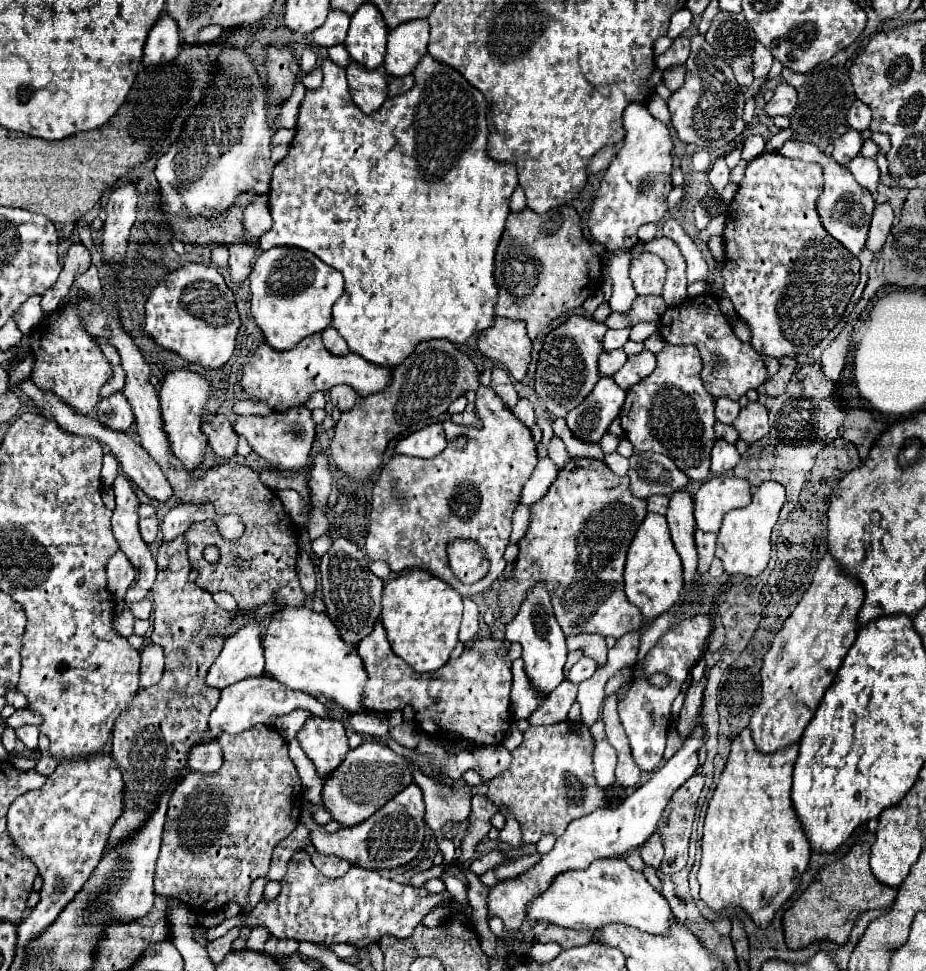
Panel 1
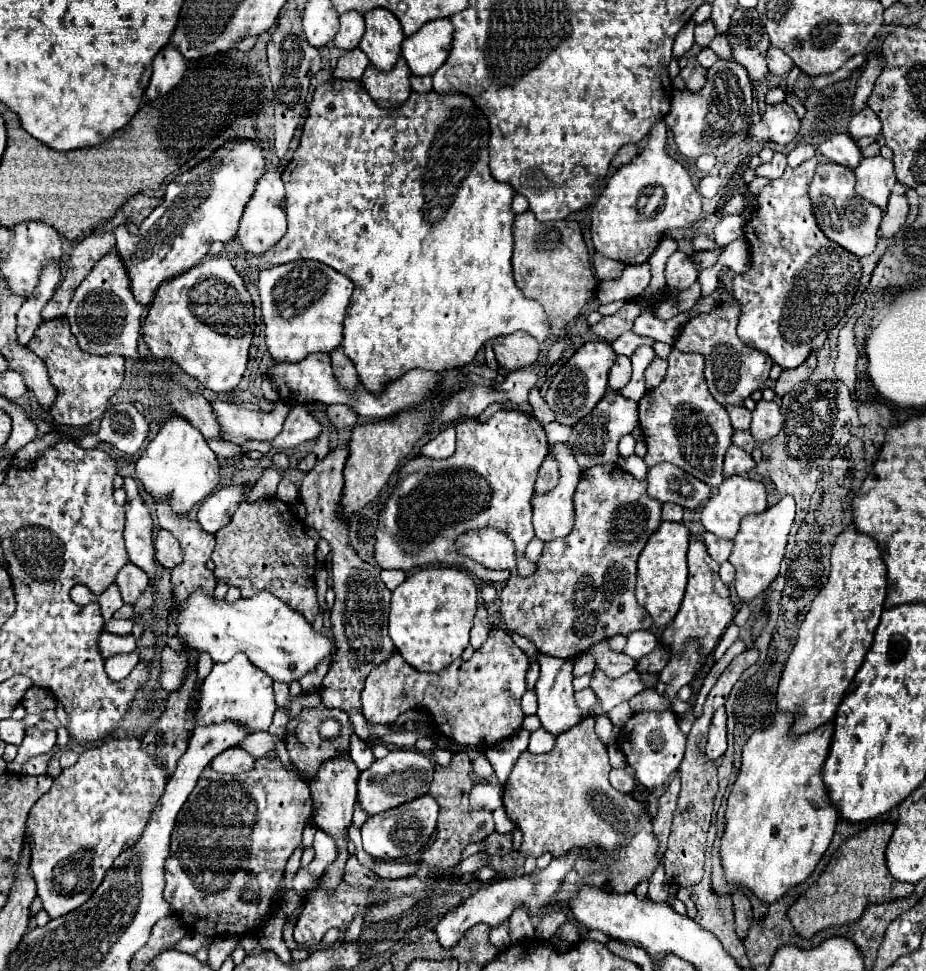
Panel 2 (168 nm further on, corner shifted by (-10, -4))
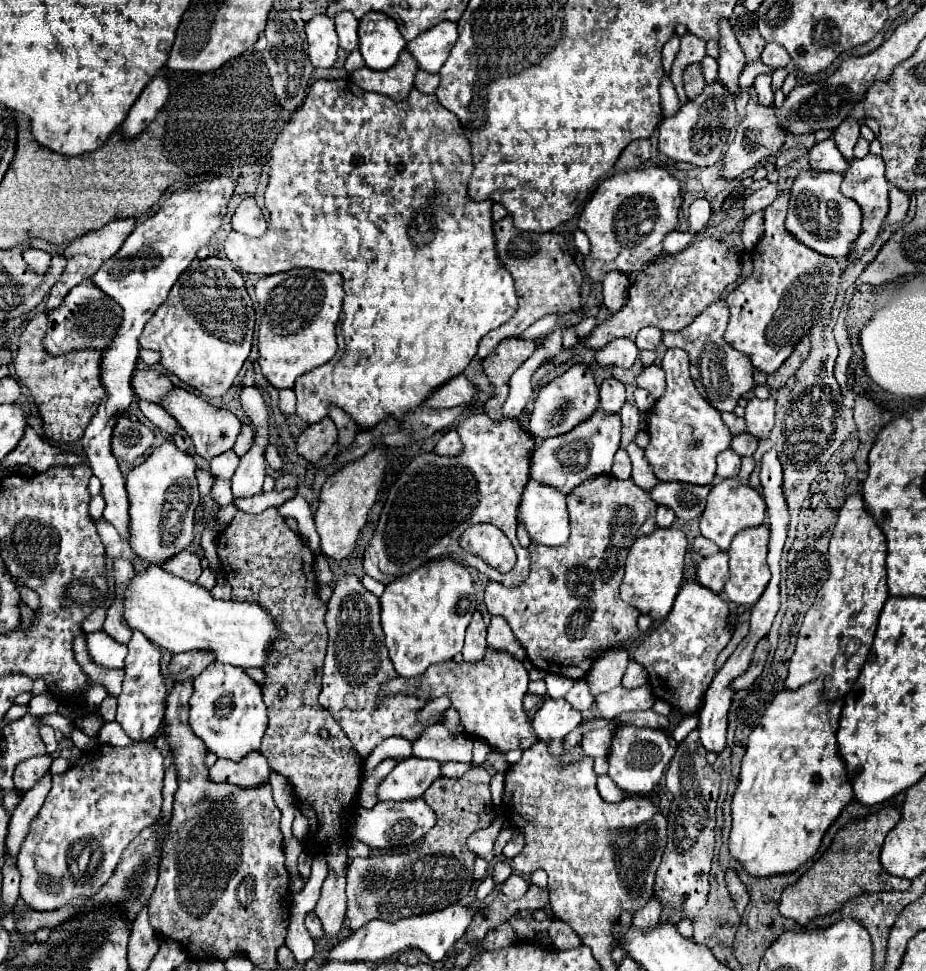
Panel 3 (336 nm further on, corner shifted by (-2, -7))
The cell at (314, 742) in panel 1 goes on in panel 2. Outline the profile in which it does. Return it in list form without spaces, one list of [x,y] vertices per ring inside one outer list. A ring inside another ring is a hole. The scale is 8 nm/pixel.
[[[341,752],[339,756],[325,760],[319,766],[317,774],[309,782],[311,796],[313,796],[313,808],[315,808],[313,810],[313,820],[319,828],[323,828],[327,834],[331,834],[339,844],[337,860],[325,870],[323,878],[321,878],[323,884],[327,884],[327,888],[335,888],[335,884],[339,884],[341,878],[343,878],[343,860],[347,860],[347,856],[349,856],[345,836],[347,836],[347,828],[351,826],[353,806],[355,806],[355,800],[357,800],[357,778],[359,778],[359,768],[351,760],[349,752]]]

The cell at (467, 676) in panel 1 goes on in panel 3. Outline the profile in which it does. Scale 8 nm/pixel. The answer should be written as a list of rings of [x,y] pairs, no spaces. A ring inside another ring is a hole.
[[[487,649],[487,655],[479,663],[455,663],[445,661],[431,665],[421,677],[403,679],[397,677],[383,685],[383,695],[387,693],[407,693],[417,697],[441,697],[449,695],[453,707],[461,715],[461,723],[469,737],[483,737],[487,745],[505,753],[511,749],[529,749],[539,741],[531,727],[531,719],[523,709],[525,689],[529,685],[527,669],[521,661],[507,653],[497,653]]]

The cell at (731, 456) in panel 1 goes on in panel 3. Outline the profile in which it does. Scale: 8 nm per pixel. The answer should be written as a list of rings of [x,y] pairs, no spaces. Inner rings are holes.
[[[725,449],[723,453],[717,455],[717,477],[719,479],[737,477],[739,469],[741,469],[741,457],[735,455],[733,449]]]

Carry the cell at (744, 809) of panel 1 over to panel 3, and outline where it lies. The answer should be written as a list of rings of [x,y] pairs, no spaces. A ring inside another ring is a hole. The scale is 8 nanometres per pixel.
[[[817,677],[797,689],[783,689],[777,693],[759,725],[751,731],[747,753],[741,763],[739,785],[733,795],[733,829],[729,837],[731,855],[741,861],[749,875],[771,877],[795,871],[817,853],[825,831],[853,799],[851,781],[837,745],[841,709],[843,699],[823,699],[823,677]]]

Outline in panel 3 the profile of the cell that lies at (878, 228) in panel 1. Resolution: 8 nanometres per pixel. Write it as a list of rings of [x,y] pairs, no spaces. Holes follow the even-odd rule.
[[[891,187],[891,207],[889,207],[889,215],[887,215],[887,223],[893,225],[893,223],[899,223],[905,219],[907,215],[907,209],[909,209],[909,193],[907,191],[901,191],[897,187]]]

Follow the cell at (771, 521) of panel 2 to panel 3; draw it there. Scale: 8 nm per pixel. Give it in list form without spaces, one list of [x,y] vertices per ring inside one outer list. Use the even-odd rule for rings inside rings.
[[[765,525],[761,527],[753,527],[747,531],[741,531],[739,535],[735,535],[731,547],[729,547],[729,567],[731,567],[731,577],[725,583],[723,595],[729,601],[735,601],[739,605],[755,605],[761,597],[761,593],[765,591],[769,579],[771,579],[771,571],[767,565],[767,543],[769,543],[769,531]]]

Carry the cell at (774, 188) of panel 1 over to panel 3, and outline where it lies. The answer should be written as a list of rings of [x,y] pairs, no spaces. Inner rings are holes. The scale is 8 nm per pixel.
[[[783,193],[765,209],[765,235],[751,253],[755,261],[753,273],[743,285],[727,295],[731,315],[725,329],[725,341],[739,353],[747,355],[757,371],[767,375],[775,373],[787,355],[791,355],[795,343],[799,343],[799,339],[803,339],[803,335],[807,335],[807,331],[831,311],[837,285],[843,277],[835,259],[819,255],[787,235],[787,203],[789,193]]]

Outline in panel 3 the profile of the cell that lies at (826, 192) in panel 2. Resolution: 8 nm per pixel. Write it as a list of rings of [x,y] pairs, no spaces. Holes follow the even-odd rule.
[[[813,169],[799,171],[791,187],[789,213],[785,221],[785,229],[791,237],[833,259],[847,257],[847,249],[851,249],[851,243],[857,239],[861,229],[861,207],[839,191],[841,179],[843,175],[839,173],[821,173]]]

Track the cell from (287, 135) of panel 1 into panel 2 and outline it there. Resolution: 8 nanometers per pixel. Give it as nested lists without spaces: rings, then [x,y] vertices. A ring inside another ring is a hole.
[[[271,166],[267,170],[267,174],[259,180],[257,190],[255,190],[253,198],[249,200],[247,210],[243,212],[243,218],[241,218],[241,224],[239,224],[237,238],[239,238],[239,244],[241,244],[245,256],[257,258],[281,240],[281,236],[287,230],[283,200],[285,200],[285,186],[283,186],[283,180],[281,180],[281,170],[277,166]]]

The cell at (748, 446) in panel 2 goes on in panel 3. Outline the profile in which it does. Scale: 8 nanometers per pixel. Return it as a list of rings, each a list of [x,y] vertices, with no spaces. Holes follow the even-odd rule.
[[[741,433],[741,435],[733,437],[731,449],[741,457],[751,457],[755,453],[755,449],[757,449],[757,439],[753,435],[749,435],[749,433]]]

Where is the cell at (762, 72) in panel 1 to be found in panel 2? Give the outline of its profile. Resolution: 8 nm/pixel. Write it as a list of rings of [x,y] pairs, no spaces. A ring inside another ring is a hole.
[[[769,46],[769,50],[767,50],[767,66],[769,66],[771,74],[781,76],[781,74],[787,74],[791,70],[793,60],[781,48]]]

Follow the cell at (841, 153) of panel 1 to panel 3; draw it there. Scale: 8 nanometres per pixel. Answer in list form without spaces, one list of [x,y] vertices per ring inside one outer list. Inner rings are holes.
[[[833,139],[815,143],[813,149],[809,151],[809,165],[815,171],[835,171],[835,173],[845,173],[847,161],[843,159],[841,151],[835,147]]]

